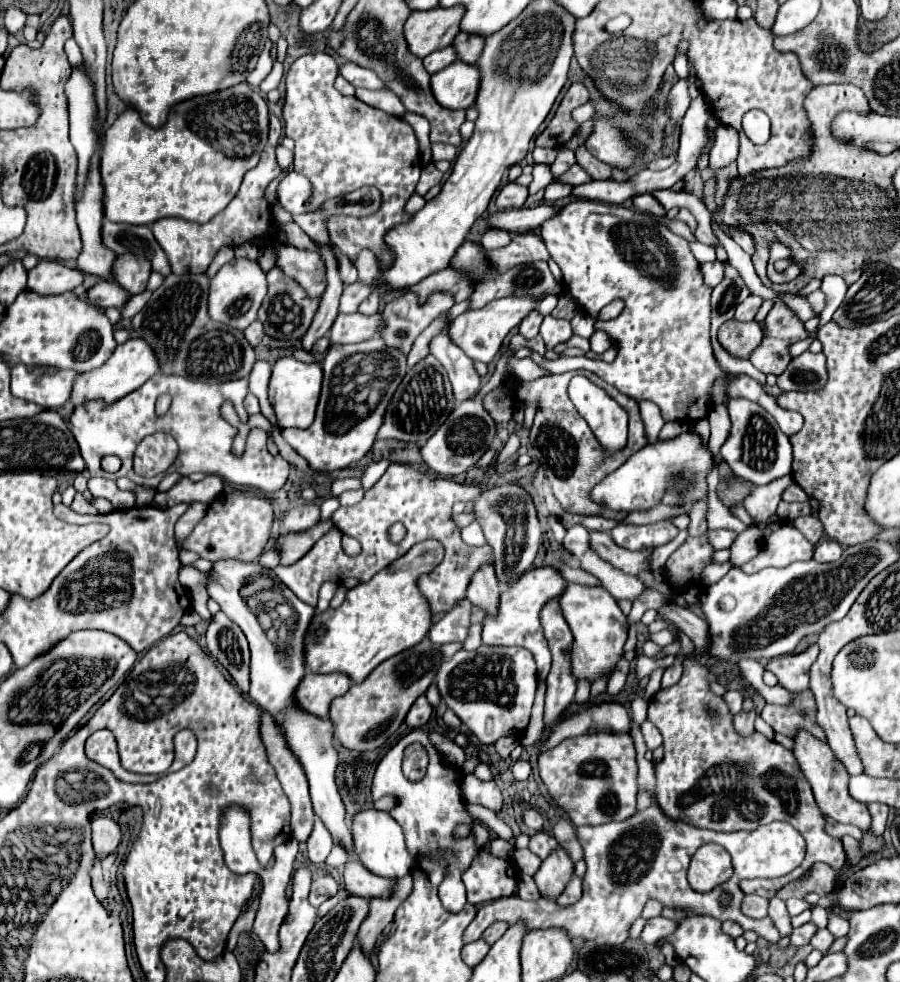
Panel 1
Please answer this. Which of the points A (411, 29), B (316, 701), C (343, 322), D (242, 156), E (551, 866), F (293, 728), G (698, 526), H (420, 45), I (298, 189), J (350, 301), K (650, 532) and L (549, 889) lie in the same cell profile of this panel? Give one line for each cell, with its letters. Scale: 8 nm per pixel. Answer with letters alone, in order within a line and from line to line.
A H
B
C
D
E L
F
G
I
J
K

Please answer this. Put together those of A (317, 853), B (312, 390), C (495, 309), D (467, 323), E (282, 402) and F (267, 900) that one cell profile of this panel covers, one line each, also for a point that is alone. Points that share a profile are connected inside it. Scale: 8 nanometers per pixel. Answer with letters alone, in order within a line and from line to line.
A
B E
C D
F

